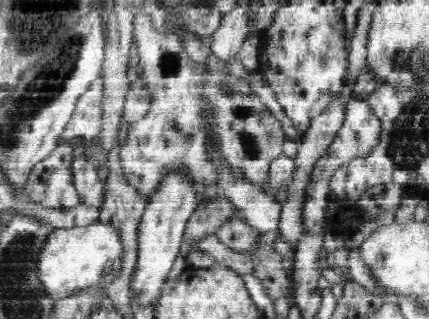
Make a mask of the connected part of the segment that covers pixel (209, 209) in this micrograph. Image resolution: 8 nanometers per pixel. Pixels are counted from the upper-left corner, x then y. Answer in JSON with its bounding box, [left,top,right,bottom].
[179,196,236,258]

